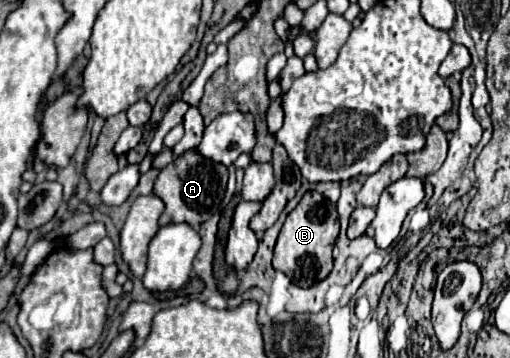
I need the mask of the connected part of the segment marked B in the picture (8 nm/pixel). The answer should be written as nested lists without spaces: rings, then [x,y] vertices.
[[[306,192],[300,204],[288,214],[280,230],[272,266],[284,272],[300,288],[310,288],[318,284],[332,270],[332,248],[338,238],[338,232],[340,232],[340,222],[336,206],[324,200],[318,192]]]

